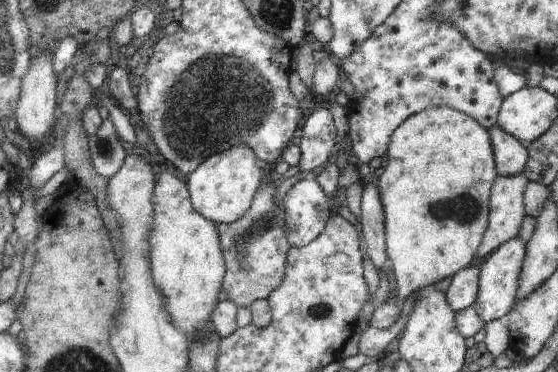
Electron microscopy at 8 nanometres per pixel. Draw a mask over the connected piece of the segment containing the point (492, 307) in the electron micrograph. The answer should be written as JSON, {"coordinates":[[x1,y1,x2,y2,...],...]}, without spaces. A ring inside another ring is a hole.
{"coordinates":[[517,235,509,242,498,246,497,250,492,253,478,262,480,267,478,294,473,304,475,312,481,316,481,320,485,324,505,318,513,308,515,294,519,288,519,274,521,274,523,259,525,258,526,244]]}

